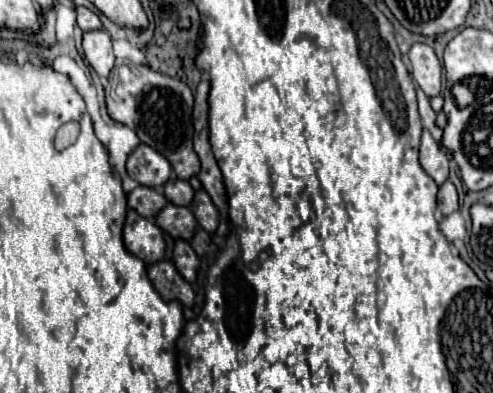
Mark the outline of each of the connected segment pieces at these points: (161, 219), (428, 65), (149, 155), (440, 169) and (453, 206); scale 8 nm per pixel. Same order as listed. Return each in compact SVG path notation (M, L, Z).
M168 203L166 209L162 209L162 213L158 213L156 225L166 233L170 233L174 239L190 241L190 237L194 237L196 233L194 213L188 207L180 207L172 203Z
M414 43L410 49L410 61L412 61L412 77L422 87L422 91L428 97L438 95L442 65L440 65L434 49L426 43Z
M144 143L128 157L126 169L134 181L146 187L162 187L172 173L168 159Z
M428 129L422 131L420 165L438 185L442 185L448 179L448 157L438 149L438 143L434 141Z
M446 181L438 191L438 209L442 215L450 215L458 211L458 193L450 181Z

